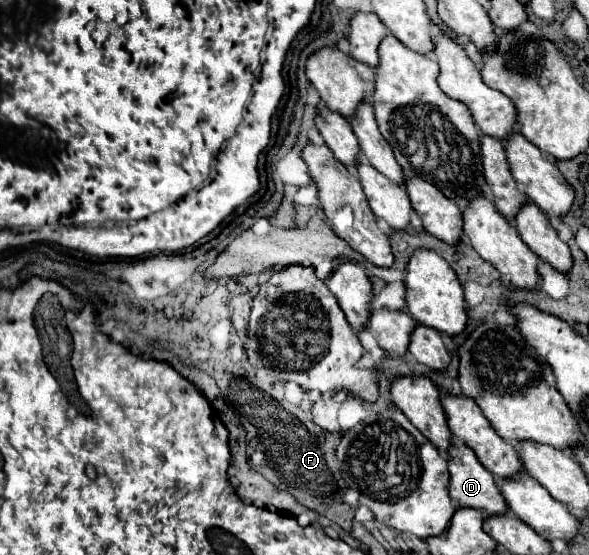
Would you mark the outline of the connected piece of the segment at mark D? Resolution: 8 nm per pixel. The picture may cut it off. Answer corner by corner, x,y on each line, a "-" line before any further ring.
453,446
447,454
449,454
449,472
451,472
449,494
451,494
451,500
455,506
483,510
483,512
487,512
487,516
499,516
499,514
509,512
509,506
499,490
497,478
491,472
487,472
487,468
483,468
483,464
479,464
479,460
477,460
475,452
471,452
471,448

